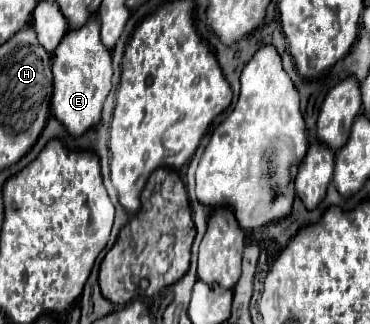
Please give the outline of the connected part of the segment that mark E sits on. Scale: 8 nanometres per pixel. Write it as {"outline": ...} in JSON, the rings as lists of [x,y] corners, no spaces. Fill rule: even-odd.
{"outline":[[[91,18],[83,28],[65,34],[63,42],[53,56],[53,98],[51,108],[55,118],[65,126],[65,130],[79,138],[93,124],[101,120],[103,102],[111,90],[111,52],[103,46],[99,36],[99,20]]]}

